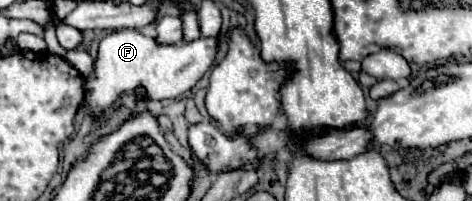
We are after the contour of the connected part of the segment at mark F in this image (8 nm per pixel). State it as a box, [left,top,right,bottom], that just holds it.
[84,29,218,117]

